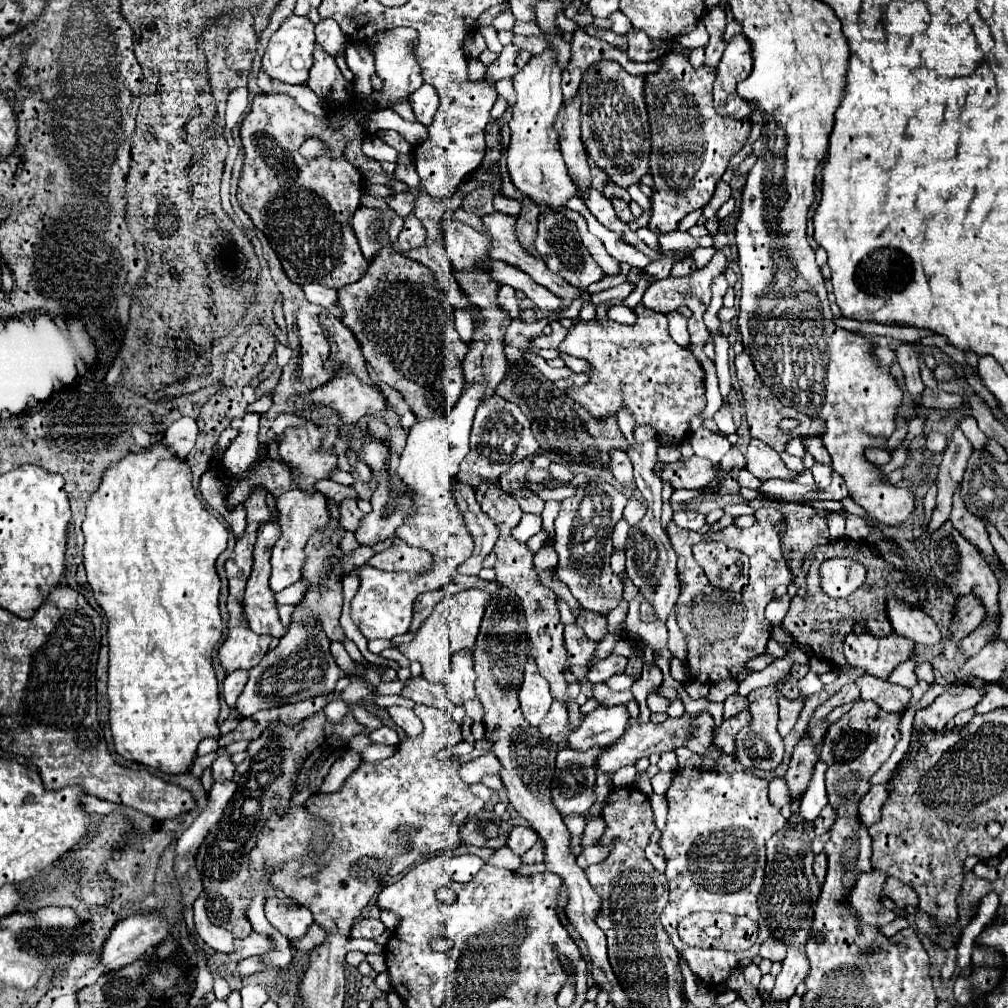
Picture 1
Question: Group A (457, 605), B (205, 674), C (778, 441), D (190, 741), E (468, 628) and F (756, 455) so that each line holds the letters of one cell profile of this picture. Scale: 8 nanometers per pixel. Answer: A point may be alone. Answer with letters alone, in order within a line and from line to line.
A E
B D
C
F

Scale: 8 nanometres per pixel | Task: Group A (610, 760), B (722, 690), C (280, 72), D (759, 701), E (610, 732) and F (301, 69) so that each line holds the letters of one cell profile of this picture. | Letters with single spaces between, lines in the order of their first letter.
A
B
C F
D
E

